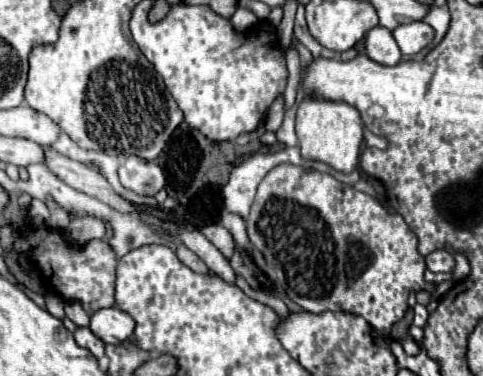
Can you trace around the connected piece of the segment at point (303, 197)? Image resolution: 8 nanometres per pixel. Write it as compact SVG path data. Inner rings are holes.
M282 163L278 167L274 167L258 185L258 193L250 211L250 217L246 221L248 227L248 237L252 241L252 245L262 253L264 261L266 261L266 273L276 279L276 283L286 291L288 299L294 301L296 305L300 305L302 309L310 311L310 313L324 313L324 311L344 311L344 313L352 313L356 317L364 317L372 335L380 335L384 339L390 339L390 329L396 321L400 321L408 309L408 295L410 291L420 291L426 287L424 281L424 271L426 271L426 263L424 257L418 253L418 239L416 235L410 231L410 227L404 223L404 219L397 213L390 213L384 208L374 197L360 193L356 189L352 189L350 185L340 183L338 179L334 179L328 173L320 173L320 171L302 171L302 167L296 167L292 163Z

